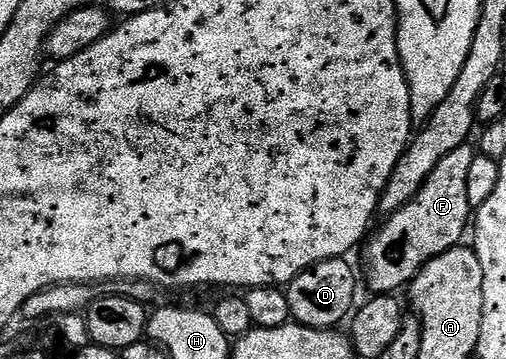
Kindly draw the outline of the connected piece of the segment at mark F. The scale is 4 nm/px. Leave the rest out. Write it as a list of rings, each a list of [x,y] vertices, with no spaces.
[[[466,143],[457,148],[423,183],[419,195],[407,207],[403,207],[398,213],[388,214],[384,218],[385,222],[381,225],[381,230],[377,234],[374,232],[368,238],[365,249],[365,273],[369,276],[369,285],[373,288],[372,292],[377,295],[393,295],[410,284],[417,272],[431,259],[443,255],[443,251],[456,249],[462,244],[461,236],[466,236],[467,230],[471,225],[471,210],[467,199],[467,175],[471,168],[471,159],[475,156],[475,149],[472,144]]]

